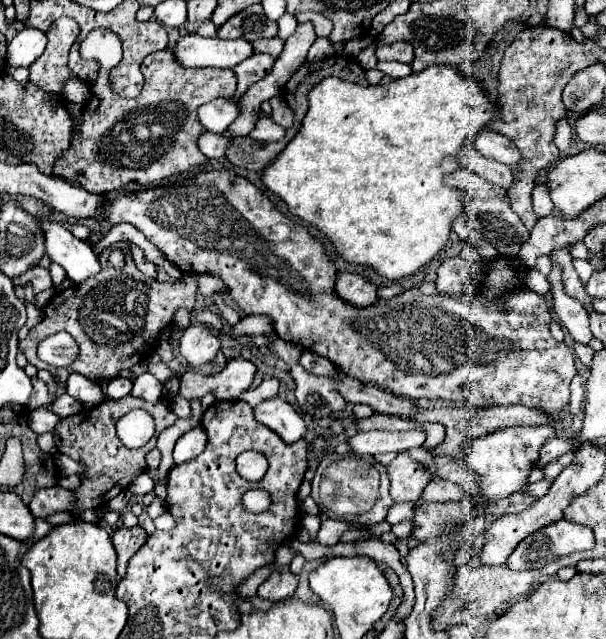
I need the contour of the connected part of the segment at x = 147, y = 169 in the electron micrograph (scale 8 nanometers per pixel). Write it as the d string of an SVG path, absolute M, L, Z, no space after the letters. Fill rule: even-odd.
M95 28L81 42L79 52L83 58L99 62L101 70L99 70L97 80L91 86L91 100L85 102L85 106L83 106L83 122L81 122L81 126L77 126L79 134L75 134L71 138L71 146L63 152L63 156L55 160L55 166L53 166L55 176L71 180L71 182L79 182L87 192L103 194L103 192L119 192L131 180L139 182L141 186L153 186L173 174L193 172L193 170L199 170L205 166L207 158L201 156L201 152L197 148L197 136L201 132L205 132L205 128L197 120L197 108L219 96L233 96L233 92L237 88L237 78L231 70L227 70L227 68L185 68L185 66L177 64L177 58L173 56L171 48L165 48L165 52L169 52L169 60L167 60L167 54L163 54L163 52L149 54L141 64L141 70L145 76L141 94L137 98L125 100L125 98L119 98L117 94L113 94L113 90L107 82L109 70L113 66L117 66L121 60L121 40L107 28Z

